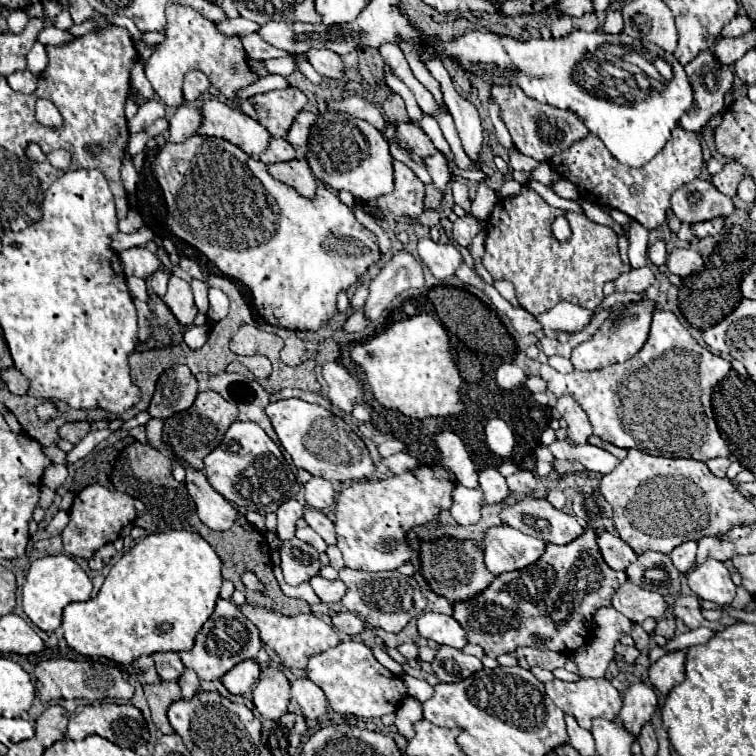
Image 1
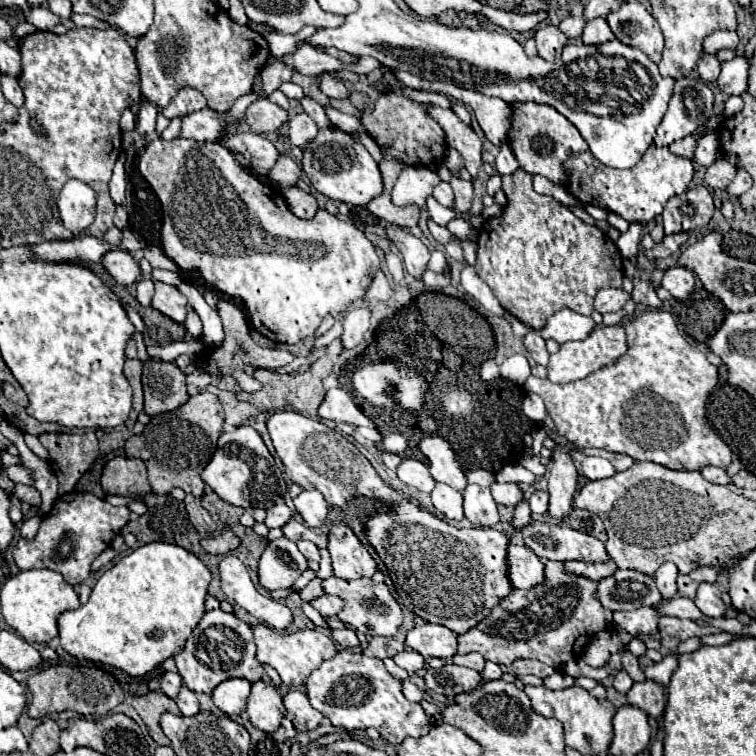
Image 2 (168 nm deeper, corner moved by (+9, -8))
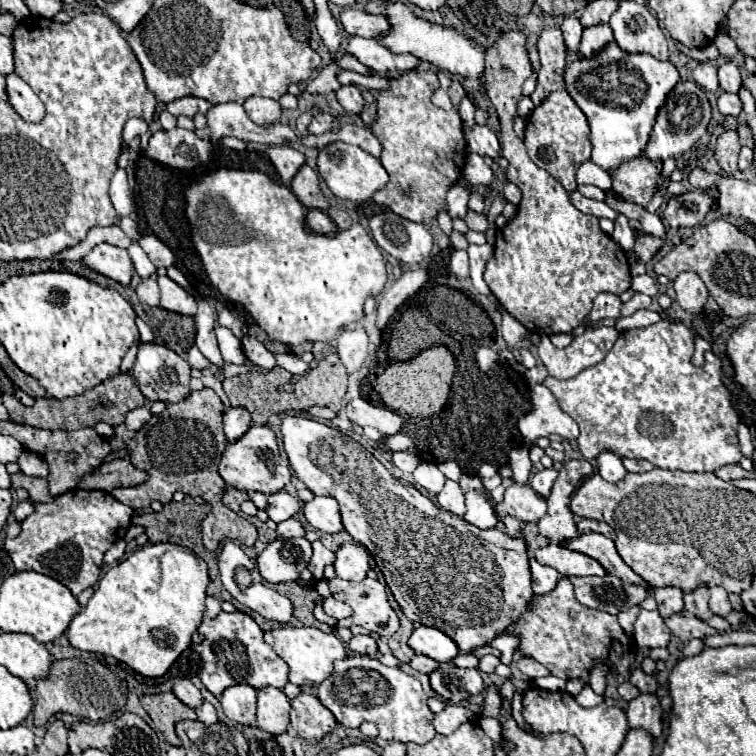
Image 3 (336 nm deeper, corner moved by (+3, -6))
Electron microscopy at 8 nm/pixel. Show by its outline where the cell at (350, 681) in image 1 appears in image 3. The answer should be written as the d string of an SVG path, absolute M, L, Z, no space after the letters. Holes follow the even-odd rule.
M348 656L348 658L336 660L334 672L318 686L318 698L344 728L358 728L362 722L374 722L380 730L380 738L400 740L404 744L408 744L408 742L426 744L436 734L436 730L432 726L434 712L426 704L426 694L424 694L420 682L416 678L408 676L406 672L402 672L400 668L390 668L390 666L382 664L378 658Z

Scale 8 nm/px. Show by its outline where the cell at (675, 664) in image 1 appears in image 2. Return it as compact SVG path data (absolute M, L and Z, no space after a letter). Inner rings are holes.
M652 680L646 682L636 682L630 692L626 694L626 700L630 706L636 706L644 710L650 718L660 718L664 714L666 706L666 692Z

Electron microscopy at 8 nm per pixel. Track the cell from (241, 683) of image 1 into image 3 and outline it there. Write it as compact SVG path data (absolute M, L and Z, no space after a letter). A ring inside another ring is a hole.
M234 684L220 696L222 710L228 720L240 724L256 724L256 690L248 684Z

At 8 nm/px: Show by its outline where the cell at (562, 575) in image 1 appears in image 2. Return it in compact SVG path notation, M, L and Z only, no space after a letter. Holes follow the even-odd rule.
M546 562L546 578L542 584L530 590L514 590L506 596L492 614L458 636L458 654L480 652L486 660L500 666L510 666L516 660L532 658L540 660L554 670L562 670L568 660L580 658L588 640L600 630L612 630L612 612L608 612L594 596L596 582L566 574L562 562ZM516 618L522 626L512 622Z

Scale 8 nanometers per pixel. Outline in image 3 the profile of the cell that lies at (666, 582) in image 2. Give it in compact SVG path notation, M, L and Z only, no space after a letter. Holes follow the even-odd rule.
M664 586L664 588L656 588L654 590L654 598L658 602L658 612L666 618L672 616L676 612L680 612L684 608L682 602L682 590L676 586Z

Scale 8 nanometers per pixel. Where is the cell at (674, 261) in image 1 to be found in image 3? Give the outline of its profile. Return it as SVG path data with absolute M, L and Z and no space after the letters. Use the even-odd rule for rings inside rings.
M682 272L674 280L674 290L676 290L676 300L678 304L688 310L688 312L700 312L702 306L706 304L708 290L702 282L702 278L696 272Z

